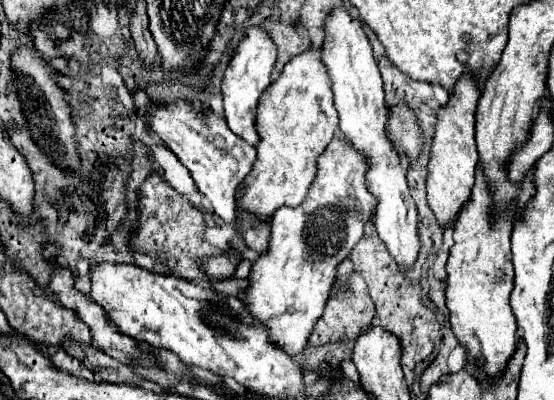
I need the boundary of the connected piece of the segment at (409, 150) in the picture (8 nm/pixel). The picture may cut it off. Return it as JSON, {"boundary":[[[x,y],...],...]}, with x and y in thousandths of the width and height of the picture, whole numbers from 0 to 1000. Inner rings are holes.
{"boundary":[[[733,265],[708,270],[697,320],[711,370],[722,385],[729,385],[729,395],[751,400],[762,365],[762,330],[758,330],[758,315],[751,310],[747,280]]]}

